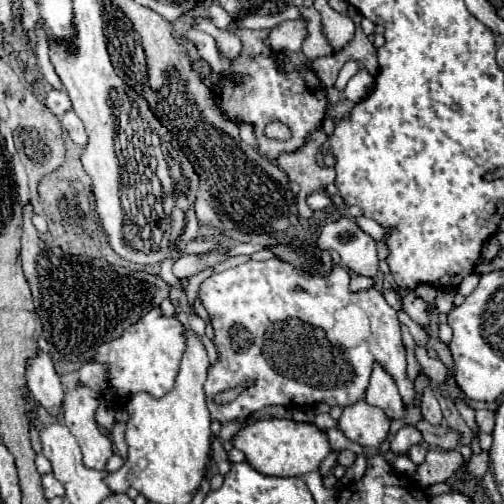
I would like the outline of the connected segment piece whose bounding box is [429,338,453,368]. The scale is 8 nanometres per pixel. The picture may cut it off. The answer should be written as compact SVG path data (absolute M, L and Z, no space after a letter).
M431 338L431 340L429 340L429 347L432 347L437 352L439 359L446 368L453 367L453 358L448 345L441 342L439 339Z

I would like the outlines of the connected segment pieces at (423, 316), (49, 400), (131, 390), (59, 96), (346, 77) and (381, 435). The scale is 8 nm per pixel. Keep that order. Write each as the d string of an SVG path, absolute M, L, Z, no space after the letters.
M413 290L403 298L403 310L409 314L409 318L415 324L419 324L423 328L429 326L429 320L431 320L431 316L429 316L429 304L423 298L419 298Z
M39 354L33 358L27 366L27 388L37 400L39 406L43 406L51 416L61 414L63 406L63 384L59 376L55 374L53 362L49 354Z
M153 308L139 322L125 328L121 338L105 342L97 348L93 360L109 364L109 384L117 388L119 404L125 404L129 396L137 392L149 392L155 398L161 398L173 388L175 376L179 372L181 354L185 350L181 330L183 324L175 316L163 318L159 308Z
M51 90L51 92L47 94L45 104L47 104L47 108L49 108L55 116L61 116L61 114L65 114L67 110L71 110L69 96L67 96L63 90Z
M348 61L340 70L336 84L334 86L339 91L343 91L347 82L359 71L359 66L356 61Z
M365 400L347 406L337 420L337 428L363 448L377 448L387 438L389 424L391 422L383 410L369 406Z

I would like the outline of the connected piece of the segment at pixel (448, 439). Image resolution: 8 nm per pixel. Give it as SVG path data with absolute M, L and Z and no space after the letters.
M419 420L415 428L423 434L423 440L429 446L441 446L443 450L451 450L459 444L459 434L447 426L431 426L427 420Z

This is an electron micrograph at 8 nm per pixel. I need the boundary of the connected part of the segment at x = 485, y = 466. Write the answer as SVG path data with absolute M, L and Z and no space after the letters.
M481 452L479 456L471 456L471 460L469 460L469 470L471 470L473 476L483 478L485 472L489 470L489 454L487 454L487 452Z

